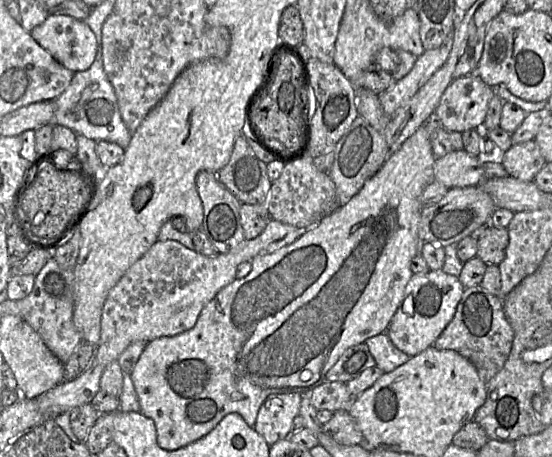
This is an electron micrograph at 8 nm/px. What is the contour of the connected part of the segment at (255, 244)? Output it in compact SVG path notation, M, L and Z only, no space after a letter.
M270 219L259 236L245 241L232 253L216 256L205 256L175 240L158 240L110 290L102 311L100 339L88 367L76 378L63 381L36 397L40 412L45 417L55 418L76 406L90 403L100 391L102 372L131 343L148 343L191 329L205 305L235 279L240 263L273 253L293 243L307 230Z

